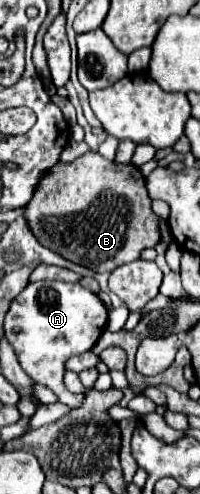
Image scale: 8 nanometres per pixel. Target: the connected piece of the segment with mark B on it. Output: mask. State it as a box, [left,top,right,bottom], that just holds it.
[26,152,160,272]

